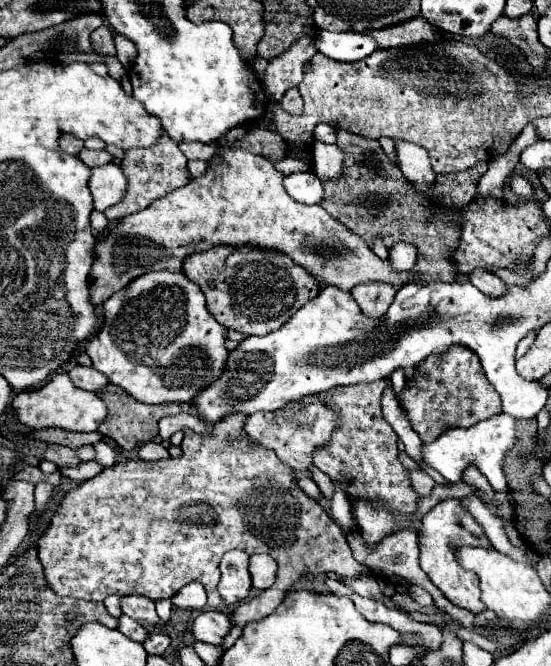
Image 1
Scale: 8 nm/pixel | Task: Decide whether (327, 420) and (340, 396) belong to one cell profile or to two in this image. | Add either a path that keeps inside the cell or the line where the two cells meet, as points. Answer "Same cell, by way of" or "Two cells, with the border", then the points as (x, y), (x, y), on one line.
Two cells, with the border (314, 466), (314, 454), (318, 450), (327, 448), (327, 445), (330, 445), (332, 434), (340, 425), (337, 410), (331, 404), (323, 401), (319, 395)

